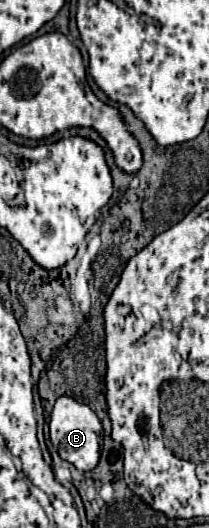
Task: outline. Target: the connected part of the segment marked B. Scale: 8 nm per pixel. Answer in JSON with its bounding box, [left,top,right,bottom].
[50,396,102,472]

